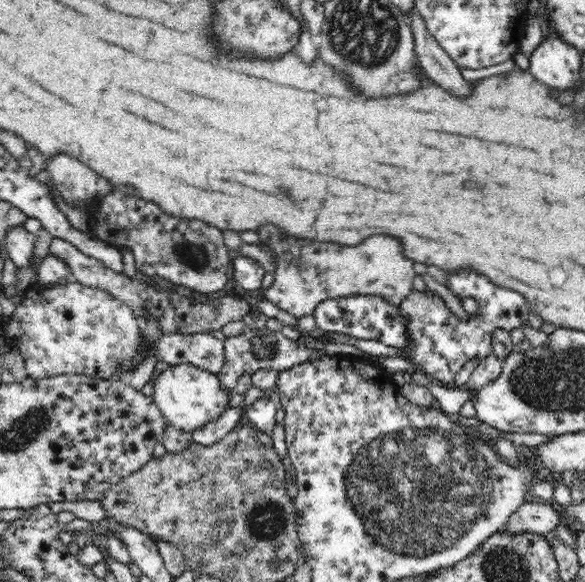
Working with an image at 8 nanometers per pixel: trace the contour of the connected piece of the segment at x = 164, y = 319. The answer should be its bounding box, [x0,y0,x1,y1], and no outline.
[49,237,251,335]

